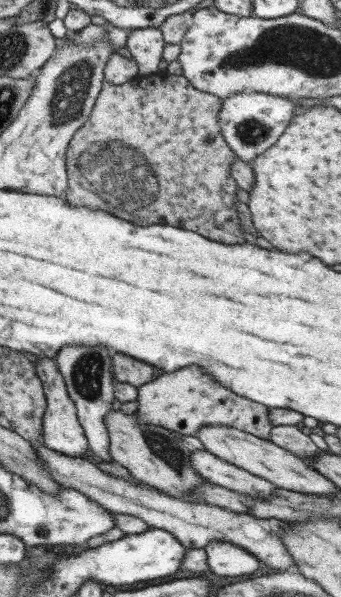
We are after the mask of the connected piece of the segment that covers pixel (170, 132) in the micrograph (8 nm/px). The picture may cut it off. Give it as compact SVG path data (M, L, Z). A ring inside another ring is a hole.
M160 72L159 75L147 74L146 76L137 77L137 81L132 79L122 85L112 85L107 81L102 81L100 92L97 94L89 117L73 134L64 153L67 177L64 199L69 205L89 205L91 209L103 209L111 215L117 213L117 217L121 217L125 221L137 221L139 225L149 225L149 223L163 221L159 224L177 225L181 229L189 229L190 232L197 233L201 237L209 237L211 241L221 241L221 243L229 244L245 241L244 231L239 226L236 217L237 211L235 211L237 185L231 177L231 162L235 160L236 156L225 143L221 131L219 131L219 125L217 125L217 110L221 108L222 100L213 94L194 89L182 76L176 77L165 72Z

